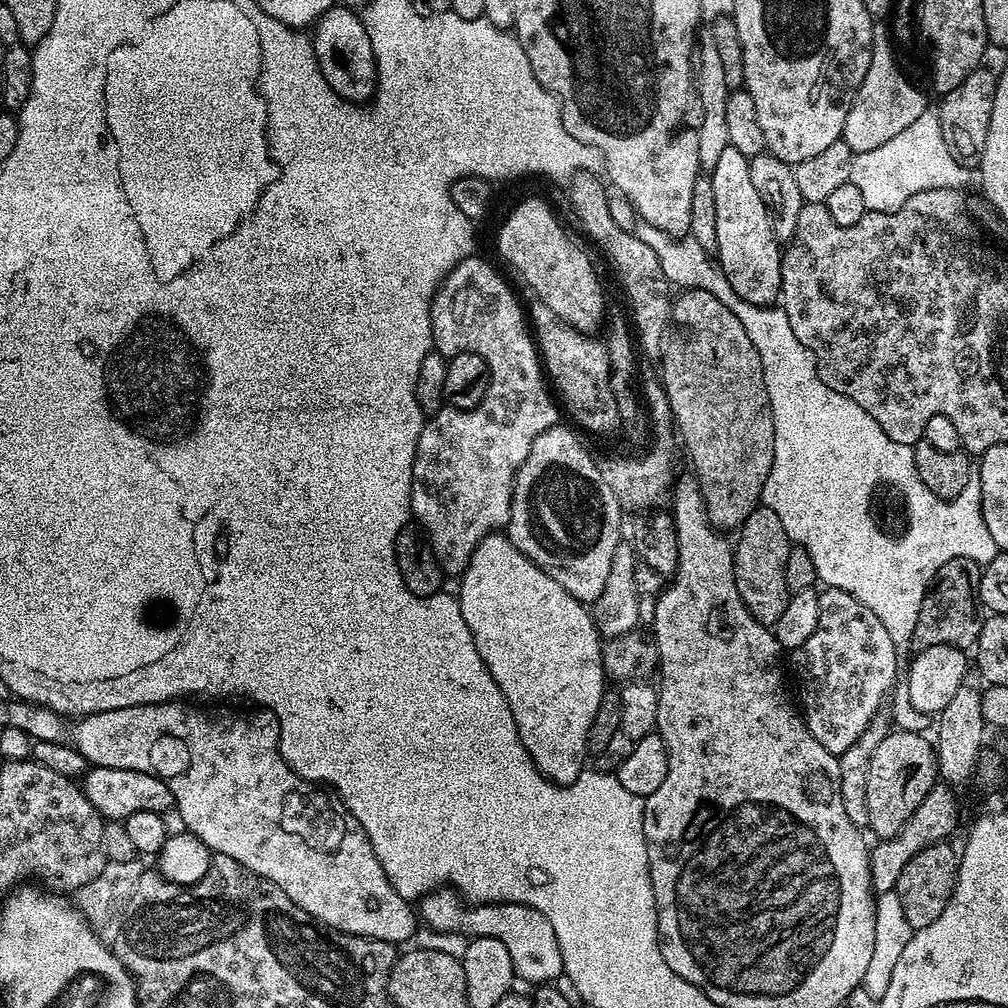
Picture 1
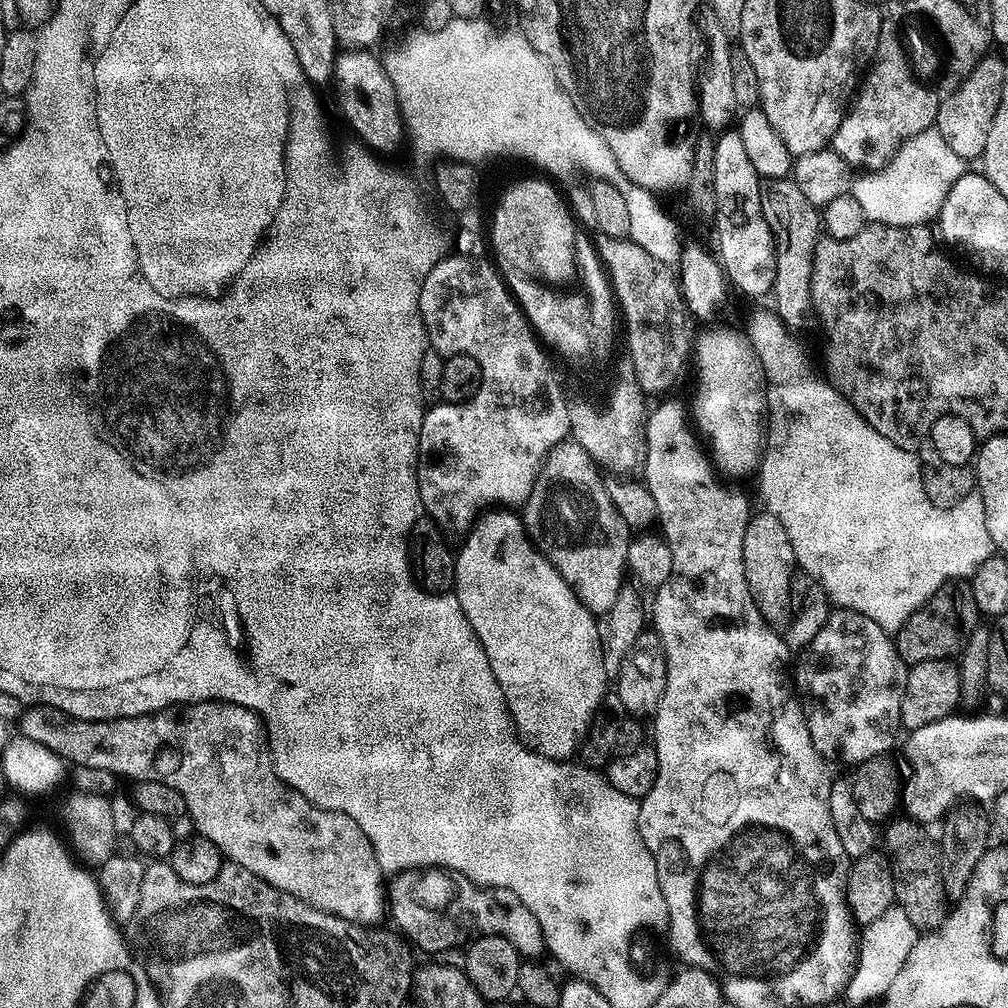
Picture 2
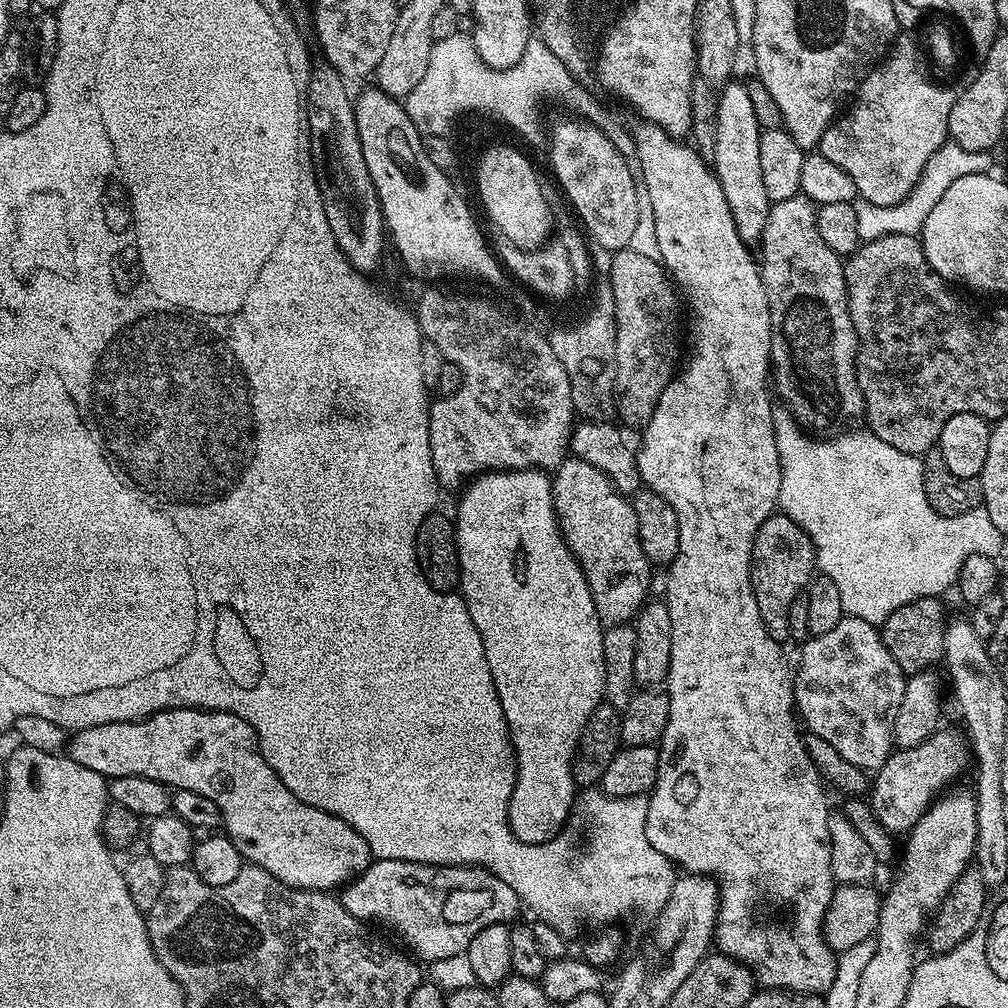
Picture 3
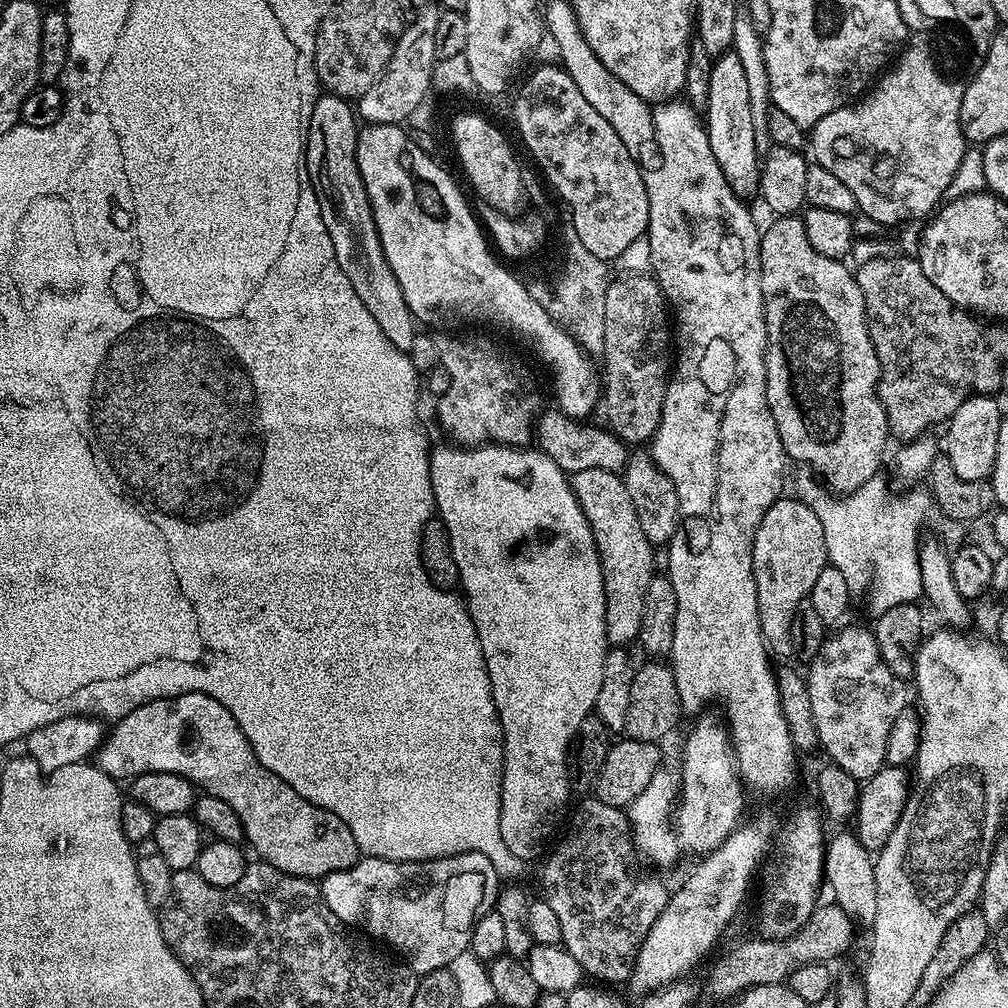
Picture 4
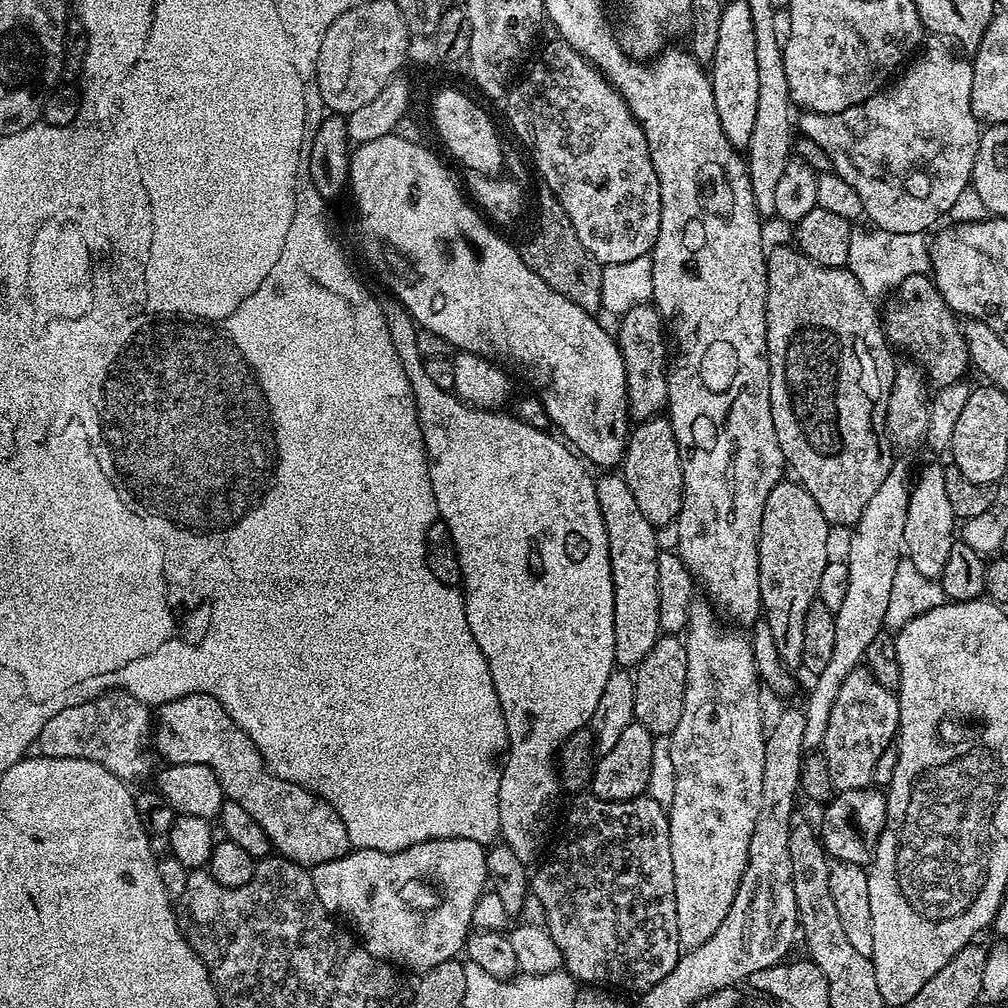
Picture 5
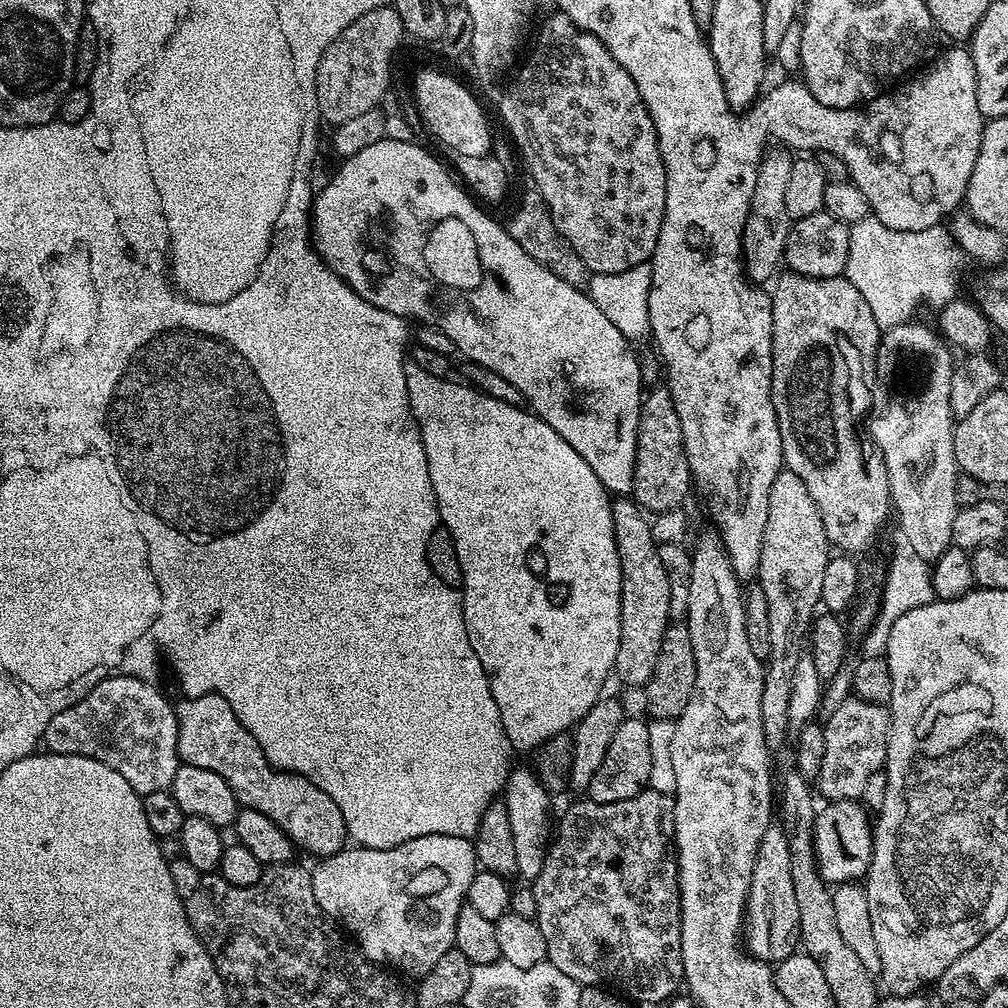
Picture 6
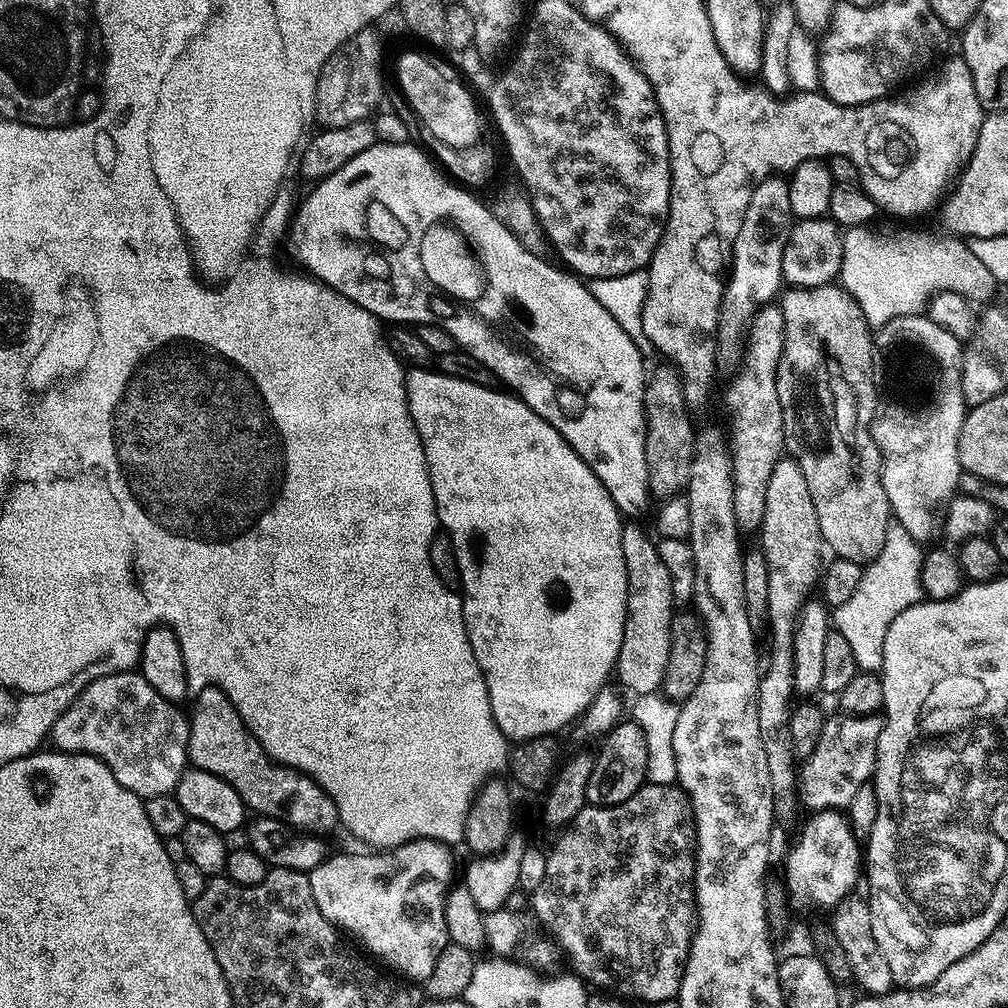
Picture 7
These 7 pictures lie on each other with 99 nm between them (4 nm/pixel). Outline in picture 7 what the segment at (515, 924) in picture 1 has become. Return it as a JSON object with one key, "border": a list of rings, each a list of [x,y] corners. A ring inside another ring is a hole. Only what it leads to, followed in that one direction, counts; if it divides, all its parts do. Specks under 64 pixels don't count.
{"border":[[[414,839],[397,844],[391,850],[373,851],[376,852],[373,856],[368,853],[371,851],[360,851],[364,852],[348,852],[345,856],[329,855],[328,859],[308,873],[310,890],[314,890],[314,902],[318,902],[318,910],[322,910],[322,914],[337,929],[357,936],[377,956],[375,959],[381,965],[389,964],[408,980],[428,980],[434,971],[434,962],[438,962],[438,954],[442,954],[444,947],[450,943],[444,917],[444,897],[452,882],[453,849],[434,839]]]}

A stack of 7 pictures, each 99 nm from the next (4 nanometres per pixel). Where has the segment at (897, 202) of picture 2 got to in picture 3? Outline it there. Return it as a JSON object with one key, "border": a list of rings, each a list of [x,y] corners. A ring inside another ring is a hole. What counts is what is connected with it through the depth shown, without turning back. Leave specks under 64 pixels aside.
{"border":[[[951,140],[947,141],[932,155],[930,162],[927,163],[920,175],[919,182],[916,183],[915,190],[902,202],[890,207],[874,206],[862,199],[857,199],[854,202],[861,241],[877,240],[878,237],[889,236],[892,233],[906,234],[907,236],[919,235],[921,227],[928,220],[930,211],[937,205],[939,198],[942,198],[942,194],[966,174],[991,173],[994,157],[992,152],[968,151]]]}

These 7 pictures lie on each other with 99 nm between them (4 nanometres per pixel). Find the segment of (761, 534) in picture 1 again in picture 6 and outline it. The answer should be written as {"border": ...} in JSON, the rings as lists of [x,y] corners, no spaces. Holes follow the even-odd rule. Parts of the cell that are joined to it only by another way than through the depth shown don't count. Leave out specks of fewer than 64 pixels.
{"border":[[[782,470],[774,478],[774,486],[770,486],[758,573],[758,586],[766,594],[766,610],[770,610],[770,654],[762,686],[762,734],[770,750],[782,747],[790,735],[790,686],[798,658],[805,655],[813,619],[821,607],[822,574],[826,574],[829,559],[826,526],[822,526],[822,514],[818,514],[810,490],[806,490],[798,474]]]}

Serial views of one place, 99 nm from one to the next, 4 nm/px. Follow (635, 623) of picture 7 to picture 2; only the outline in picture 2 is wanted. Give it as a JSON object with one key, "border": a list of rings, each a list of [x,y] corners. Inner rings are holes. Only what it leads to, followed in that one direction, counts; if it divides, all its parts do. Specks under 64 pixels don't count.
{"border":[[[574,442],[557,444],[550,455],[556,459],[564,472],[570,472],[572,482],[576,482],[582,488],[588,488],[594,494],[594,498],[598,500],[598,504],[602,506],[602,510],[600,510],[602,512],[600,530],[604,530],[604,532],[600,532],[600,534],[606,534],[604,538],[608,538],[608,544],[604,544],[600,548],[594,546],[594,548],[578,548],[578,550],[560,550],[560,552],[556,552],[558,554],[556,561],[554,561],[554,558],[548,558],[551,564],[560,571],[562,578],[566,578],[566,582],[572,587],[574,594],[578,594],[580,601],[593,614],[599,614],[610,610],[610,606],[614,606],[620,589],[625,587],[624,572],[626,576],[630,529],[627,522],[623,520],[615,508],[614,502],[606,502],[606,494],[602,496],[600,490],[606,490],[605,477],[600,476],[601,469],[596,461],[590,458],[590,454],[586,454],[586,450],[582,450],[582,446],[578,446]]]}

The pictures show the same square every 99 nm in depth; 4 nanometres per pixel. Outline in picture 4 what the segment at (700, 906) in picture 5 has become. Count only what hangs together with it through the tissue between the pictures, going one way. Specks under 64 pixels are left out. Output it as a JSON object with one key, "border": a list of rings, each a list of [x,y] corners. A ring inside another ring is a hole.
{"border":[[[703,716],[699,717],[701,720],[689,730],[688,737],[684,740],[684,753],[680,756],[680,768],[678,767],[678,807],[674,812],[674,831],[681,853],[688,855],[689,852],[695,858],[703,858],[722,846],[723,840],[739,828],[744,816],[744,792],[746,793],[746,785],[736,766],[736,751],[732,748],[729,729],[721,721],[720,725],[714,717]]]}

